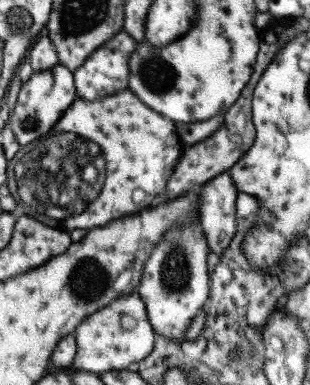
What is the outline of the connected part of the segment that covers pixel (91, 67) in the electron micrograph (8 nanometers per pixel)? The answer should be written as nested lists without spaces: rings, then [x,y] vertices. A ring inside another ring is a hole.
[[[121,29],[100,47],[90,52],[83,64],[72,72],[76,97],[92,101],[126,90],[128,85],[128,60],[135,45],[138,45],[138,42]]]

